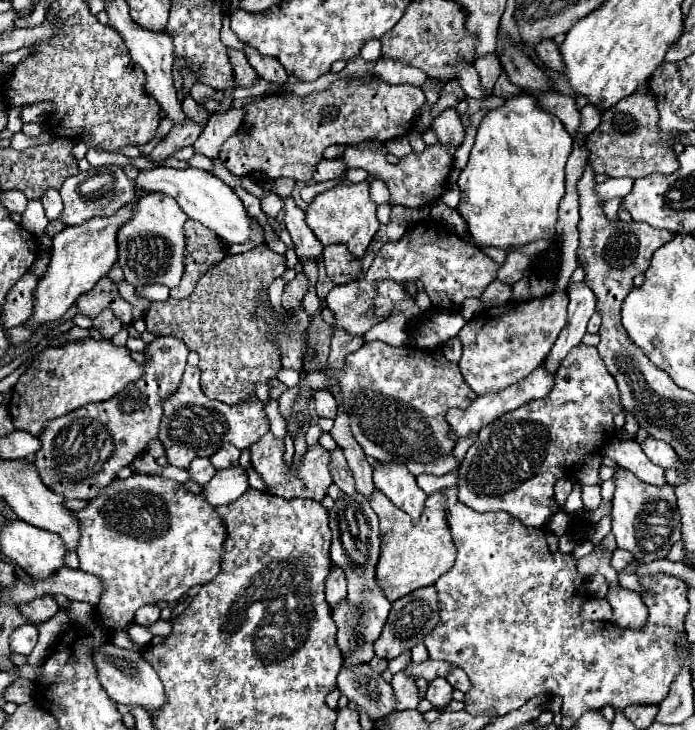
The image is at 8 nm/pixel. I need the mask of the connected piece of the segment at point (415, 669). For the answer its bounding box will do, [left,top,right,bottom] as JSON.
[405,660,453,680]

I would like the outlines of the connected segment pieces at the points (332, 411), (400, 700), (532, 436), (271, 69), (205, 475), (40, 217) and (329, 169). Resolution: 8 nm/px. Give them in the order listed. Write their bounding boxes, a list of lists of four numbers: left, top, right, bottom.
[[313,390,337,418],[391,672,419,710],[457,344,623,528],[243,42,287,84],[189,458,215,484],[21,200,49,236],[313,158,347,182]]

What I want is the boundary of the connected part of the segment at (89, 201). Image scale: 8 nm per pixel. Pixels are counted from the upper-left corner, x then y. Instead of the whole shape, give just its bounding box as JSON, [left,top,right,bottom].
[61,166,135,226]

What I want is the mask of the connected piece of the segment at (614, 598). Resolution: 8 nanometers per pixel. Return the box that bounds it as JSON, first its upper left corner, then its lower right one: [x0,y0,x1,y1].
[607,586,647,628]

